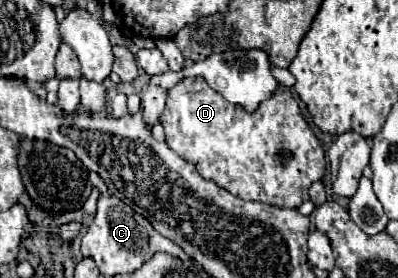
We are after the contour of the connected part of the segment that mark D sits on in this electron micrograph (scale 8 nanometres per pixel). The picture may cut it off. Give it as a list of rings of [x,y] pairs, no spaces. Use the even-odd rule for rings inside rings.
[[[183,79],[169,91],[161,123],[165,127],[165,141],[175,153],[193,163],[201,177],[217,183],[221,189],[241,199],[253,199],[277,207],[299,207],[309,199],[311,183],[319,181],[325,173],[323,147],[301,117],[299,105],[293,99],[291,91],[285,87],[277,89],[267,101],[263,101],[255,113],[245,113],[245,109],[229,105],[205,83],[205,79]]]

